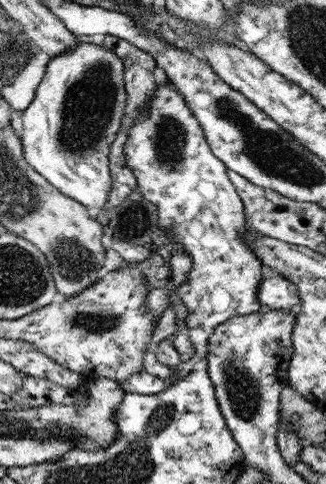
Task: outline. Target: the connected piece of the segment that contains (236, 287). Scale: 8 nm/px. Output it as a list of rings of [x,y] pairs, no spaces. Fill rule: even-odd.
[[[170,80],[166,85],[156,88],[150,106],[141,113],[141,117],[129,127],[129,136],[124,146],[126,163],[135,175],[143,198],[156,206],[161,229],[174,232],[176,243],[181,243],[188,252],[187,255],[192,258],[191,271],[176,292],[187,308],[187,336],[195,348],[195,355],[187,362],[175,366],[176,372],[170,378],[163,378],[171,386],[176,380],[189,376],[193,365],[207,355],[209,336],[216,326],[235,316],[247,316],[265,310],[259,303],[259,286],[268,269],[244,242],[247,230],[244,227],[244,201],[228,177],[228,168],[211,152],[199,121],[193,117],[184,98]]]

